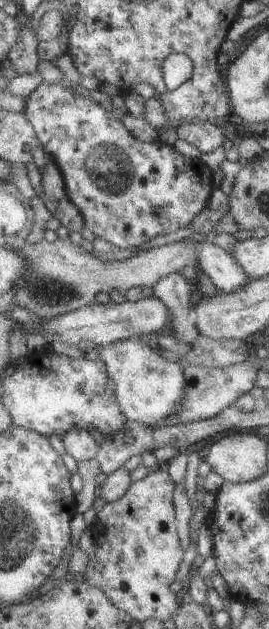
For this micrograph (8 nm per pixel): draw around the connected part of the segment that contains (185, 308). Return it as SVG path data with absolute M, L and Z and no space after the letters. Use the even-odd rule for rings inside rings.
M170 273L160 279L154 287L154 296L170 307L172 319L168 332L176 335L178 341L194 346L199 332L194 325L193 304L196 301L196 288L183 273Z

